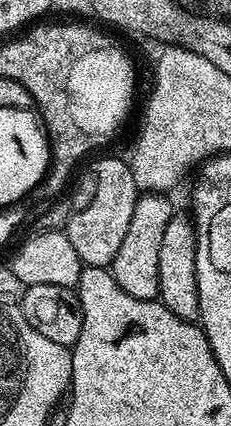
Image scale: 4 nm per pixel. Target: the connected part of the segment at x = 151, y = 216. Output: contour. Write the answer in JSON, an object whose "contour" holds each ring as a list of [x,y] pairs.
{"contour":[[[143,193],[135,202],[133,217],[129,220],[129,229],[117,257],[113,257],[109,268],[111,275],[129,293],[129,297],[138,299],[159,299],[159,263],[161,254],[161,236],[165,234],[165,225],[169,225],[173,208],[168,196],[163,193]]]}

